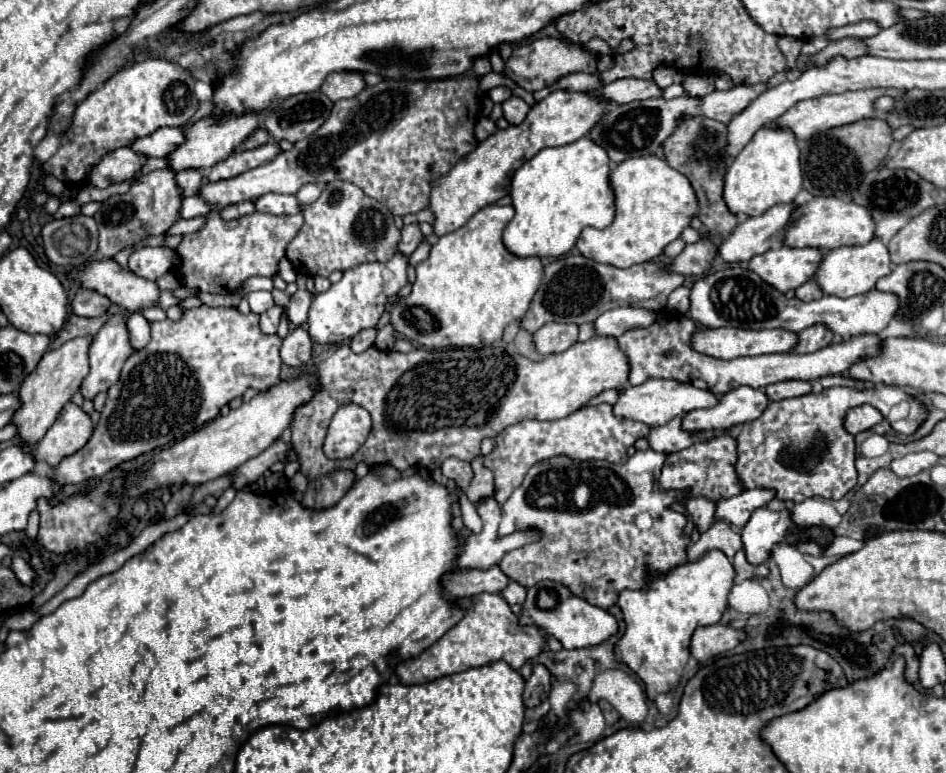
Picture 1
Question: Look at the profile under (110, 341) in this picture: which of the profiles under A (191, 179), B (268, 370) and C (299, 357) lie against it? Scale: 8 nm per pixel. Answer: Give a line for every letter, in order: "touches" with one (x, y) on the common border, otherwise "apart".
A: apart
B: touches (120, 372)
C: apart

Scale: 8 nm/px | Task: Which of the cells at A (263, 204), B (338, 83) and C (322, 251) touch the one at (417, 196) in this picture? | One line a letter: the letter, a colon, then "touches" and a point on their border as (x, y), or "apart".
A: touches (275, 192)
B: touches (350, 97)
C: touches (362, 192)

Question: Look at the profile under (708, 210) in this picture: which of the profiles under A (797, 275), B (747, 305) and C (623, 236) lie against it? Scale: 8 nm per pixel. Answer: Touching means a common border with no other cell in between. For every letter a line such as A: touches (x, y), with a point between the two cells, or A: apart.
A: apart
B: apart
C: touches (686, 178)

